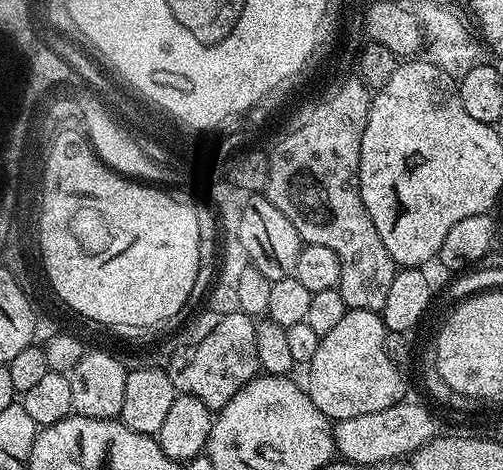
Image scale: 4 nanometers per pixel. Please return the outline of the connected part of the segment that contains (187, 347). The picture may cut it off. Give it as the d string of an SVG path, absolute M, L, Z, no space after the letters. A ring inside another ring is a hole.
M203 312L204 315L190 329L190 334L178 345L178 350L171 352L170 366L165 370L172 379L172 387L175 394L184 396L196 396L206 404L211 411L224 408L253 377L259 376L260 364L256 353L256 321L247 313L224 315L212 312Z

